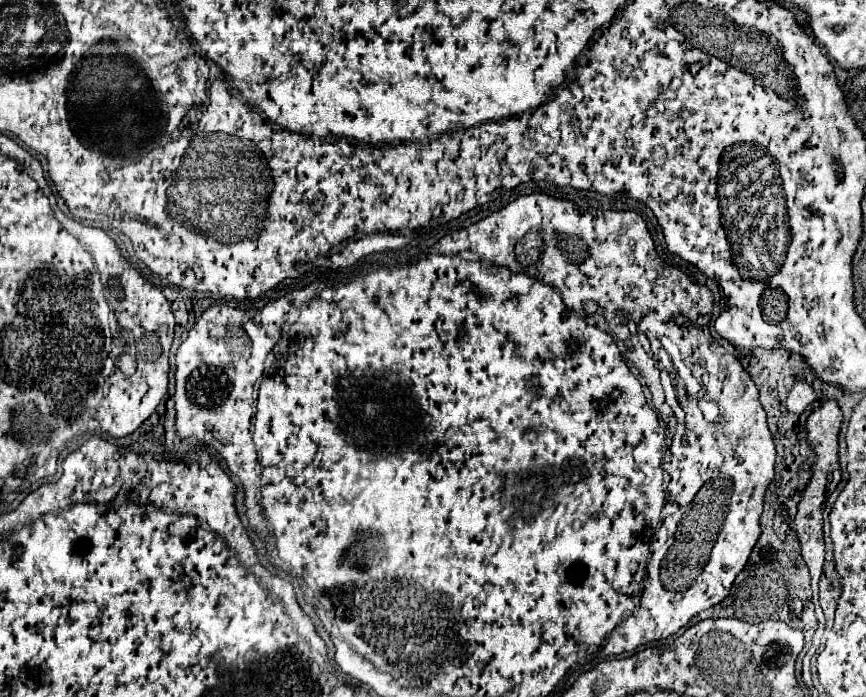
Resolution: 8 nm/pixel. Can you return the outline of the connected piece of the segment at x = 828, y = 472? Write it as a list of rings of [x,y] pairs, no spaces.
[[[825,402],[821,408],[813,410],[805,422],[805,430],[807,430],[807,442],[815,452],[815,464],[811,466],[811,480],[807,482],[801,500],[797,504],[797,514],[795,514],[795,530],[801,542],[801,554],[803,560],[811,572],[811,586],[817,588],[819,576],[821,576],[821,568],[823,568],[823,560],[825,560],[825,544],[823,544],[823,502],[827,498],[829,490],[835,490],[839,480],[841,480],[841,470],[839,470],[839,456],[837,456],[837,436],[839,436],[839,426],[841,426],[841,410],[837,406],[837,402]]]

